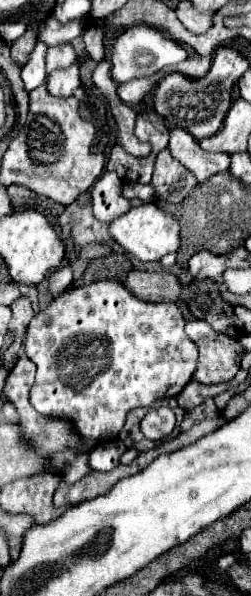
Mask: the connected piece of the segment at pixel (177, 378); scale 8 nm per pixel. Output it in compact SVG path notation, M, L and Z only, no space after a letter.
M96 281L96 283L90 283L90 285L72 287L64 295L56 297L46 309L42 309L40 313L36 313L34 319L28 323L24 347L26 347L26 355L38 367L38 371L36 371L36 383L34 383L32 391L30 391L30 403L34 405L34 409L38 413L42 413L42 415L48 415L48 417L60 417L60 419L74 421L76 427L78 427L78 431L80 431L80 435L86 437L86 439L94 439L94 441L116 439L116 435L124 427L124 419L126 419L126 413L130 409L148 407L148 405L152 405L160 397L174 397L174 395L178 395L184 389L184 385L192 379L192 373L196 369L196 357L198 357L196 343L190 341L186 337L186 333L184 333L184 315L178 309L176 303L146 303L146 301L140 301L124 285L114 283L114 281Z

